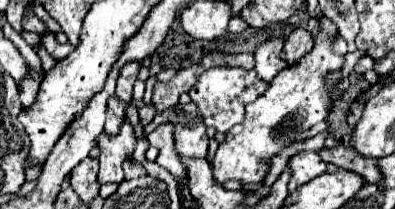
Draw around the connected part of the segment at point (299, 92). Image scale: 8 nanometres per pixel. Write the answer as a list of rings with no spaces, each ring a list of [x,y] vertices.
[[[322,18],[320,32],[314,40],[316,46],[310,56],[304,56],[298,64],[282,70],[272,80],[268,90],[254,104],[246,106],[244,122],[226,132],[226,140],[218,146],[212,160],[212,174],[218,186],[224,186],[230,180],[240,182],[242,186],[260,184],[270,170],[270,160],[282,148],[290,146],[300,132],[306,132],[328,116],[332,92],[324,88],[324,76],[340,70],[344,64],[344,58],[332,52],[332,38],[336,34],[336,24],[332,24],[328,18]]]

